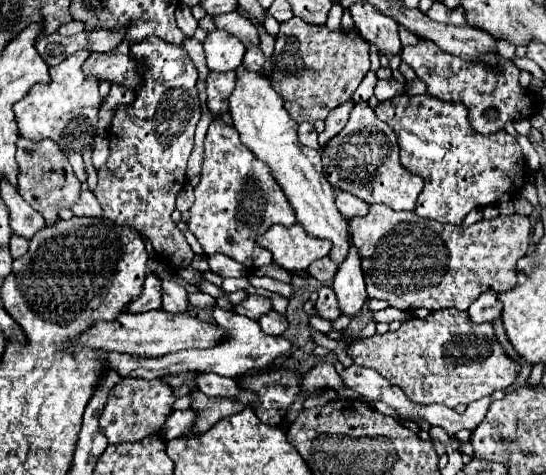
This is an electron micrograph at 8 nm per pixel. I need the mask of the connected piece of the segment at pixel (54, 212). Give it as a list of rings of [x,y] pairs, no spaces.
[[[19,138],[17,162],[19,162],[19,194],[33,210],[37,210],[47,220],[47,224],[55,226],[55,222],[59,222],[59,210],[71,208],[81,194],[81,182],[75,176],[69,160],[51,140],[31,142]]]

